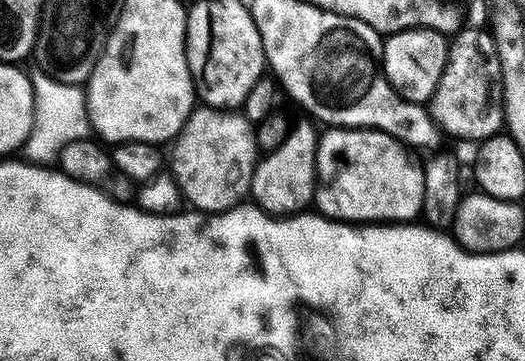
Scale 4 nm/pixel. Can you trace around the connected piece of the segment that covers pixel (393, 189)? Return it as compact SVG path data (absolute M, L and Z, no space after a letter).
M325 128L316 147L320 186L314 194L315 208L325 217L345 223L408 223L419 218L424 208L424 171L408 158L407 152L403 144L379 129Z

